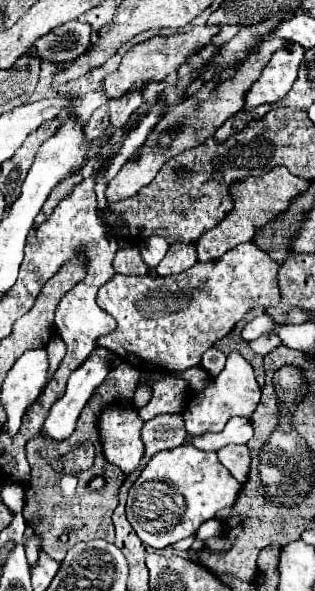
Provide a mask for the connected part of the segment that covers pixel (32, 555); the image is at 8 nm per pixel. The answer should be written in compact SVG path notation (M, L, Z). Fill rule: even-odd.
M34 533L34 535L32 535L32 537L25 544L26 557L31 567L36 566L37 564L40 547L41 539L39 535Z

